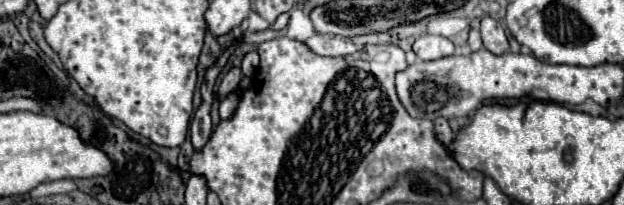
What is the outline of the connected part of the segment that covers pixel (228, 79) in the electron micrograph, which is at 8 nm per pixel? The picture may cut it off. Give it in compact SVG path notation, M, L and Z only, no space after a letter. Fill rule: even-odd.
M236 66L230 68L230 70L226 72L226 76L222 78L222 84L220 84L220 90L218 90L220 98L224 98L224 96L228 96L230 92L234 92L234 90L238 88L240 80L242 80L242 70L236 68Z

